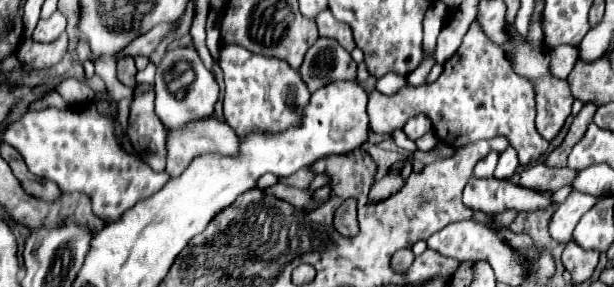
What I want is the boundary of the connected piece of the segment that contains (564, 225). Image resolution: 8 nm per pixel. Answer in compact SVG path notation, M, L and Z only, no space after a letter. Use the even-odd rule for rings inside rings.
M571 192L563 204L555 208L555 214L549 224L549 234L557 242L569 242L571 234L581 220L581 216L597 204L597 198L585 192Z

